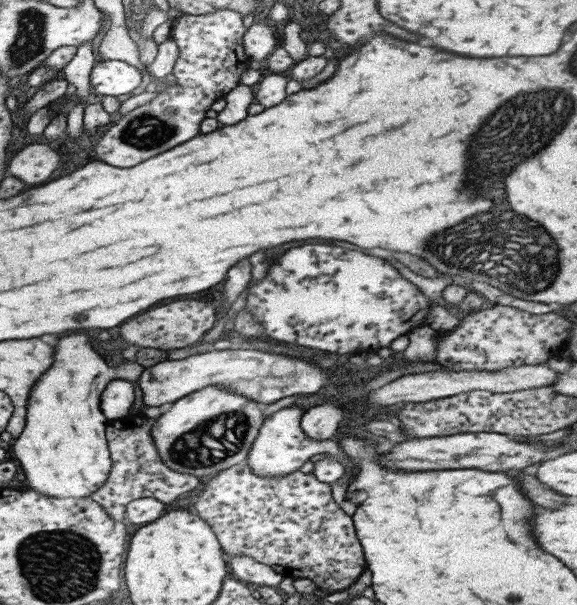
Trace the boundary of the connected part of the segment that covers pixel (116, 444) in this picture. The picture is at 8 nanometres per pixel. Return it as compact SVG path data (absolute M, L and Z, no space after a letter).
M135 412L110 420L107 425L107 448L110 450L111 468L106 483L92 492L90 498L100 504L117 522L126 523L124 507L139 497L150 497L162 504L170 504L180 495L184 496L185 493L199 489L198 483L203 480L196 475L176 473L161 462L151 438L154 422L154 418Z

